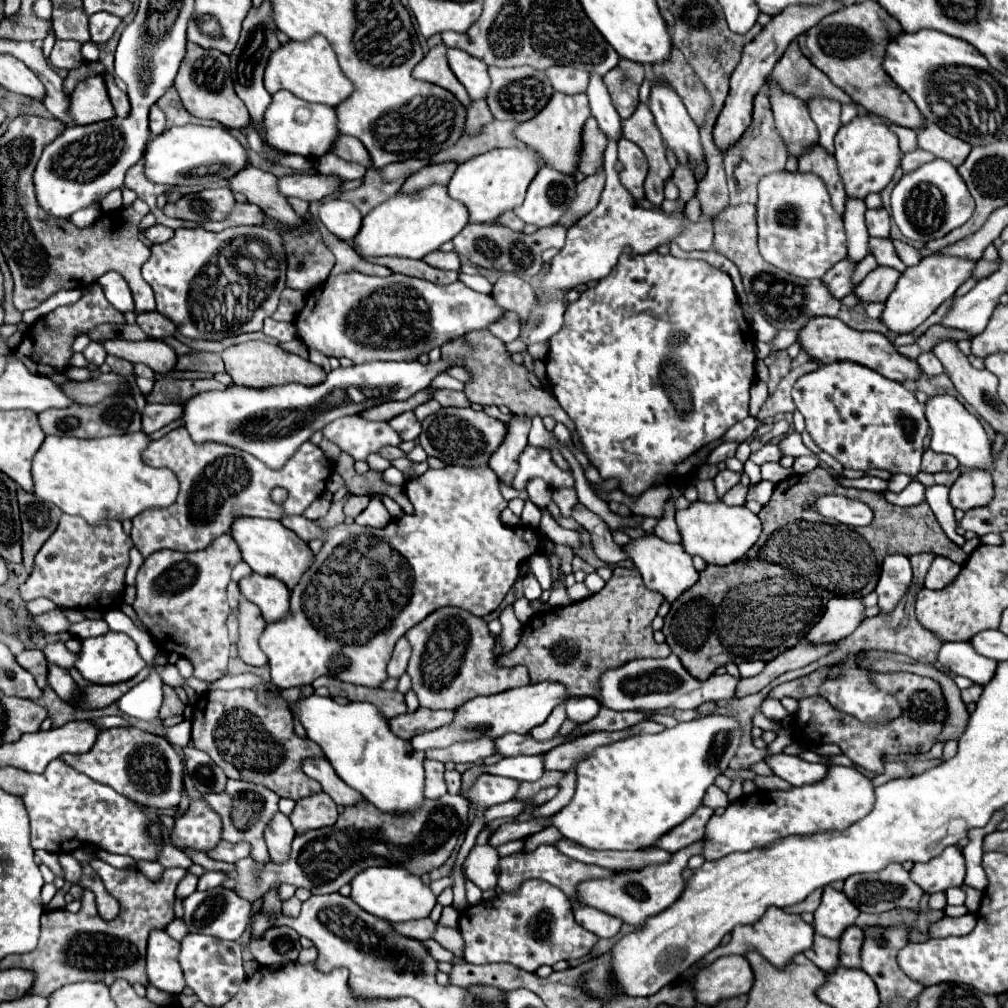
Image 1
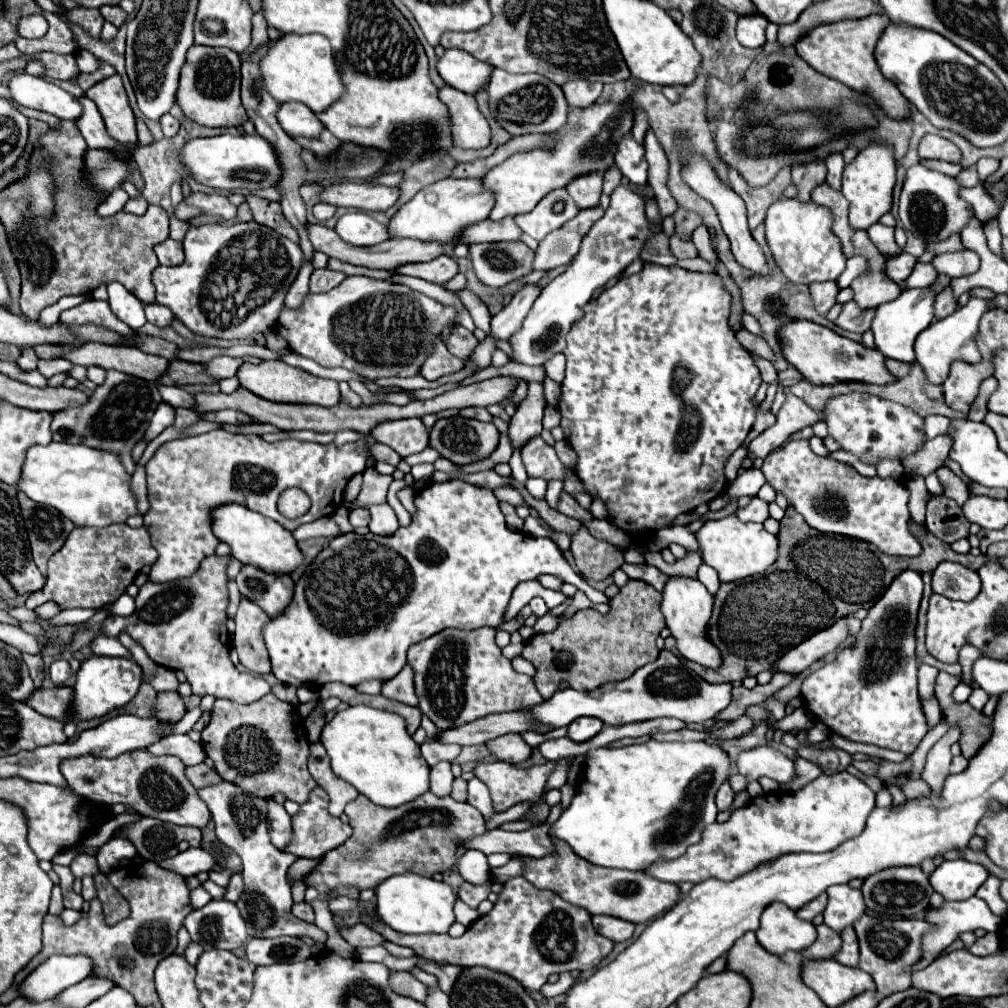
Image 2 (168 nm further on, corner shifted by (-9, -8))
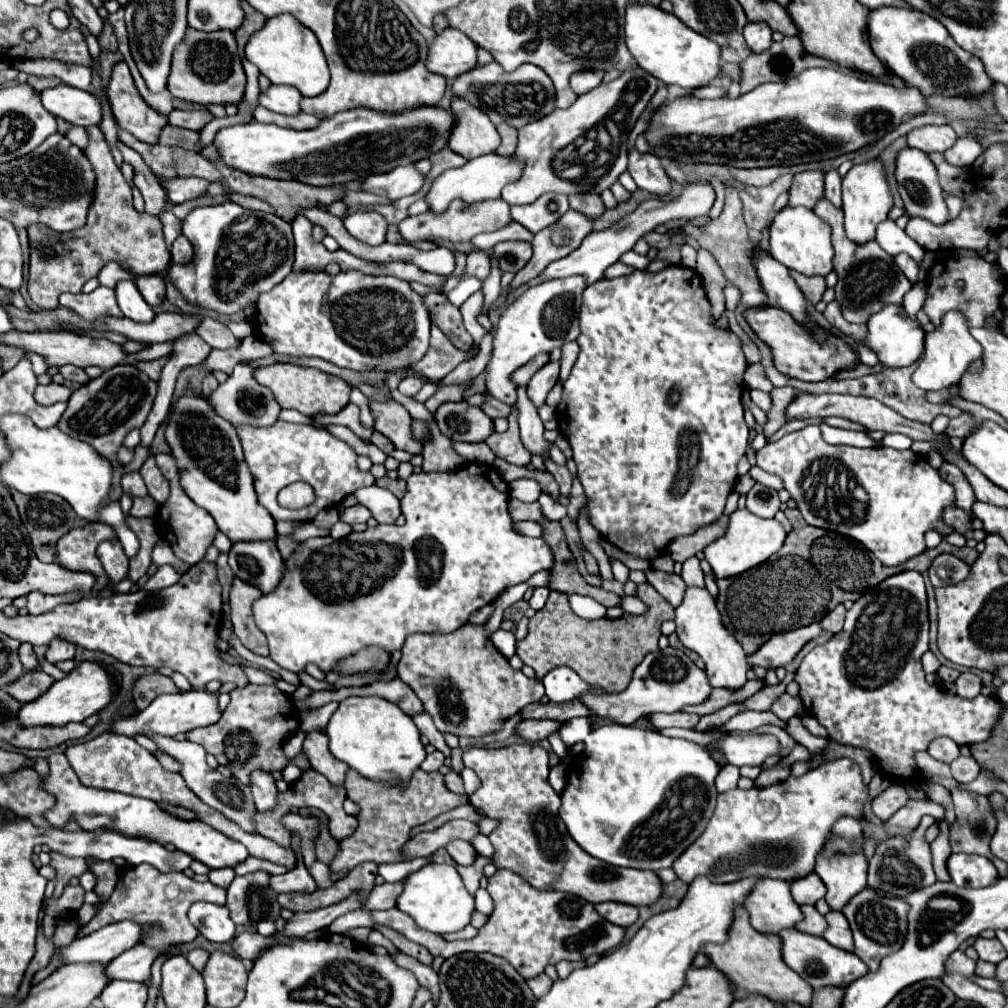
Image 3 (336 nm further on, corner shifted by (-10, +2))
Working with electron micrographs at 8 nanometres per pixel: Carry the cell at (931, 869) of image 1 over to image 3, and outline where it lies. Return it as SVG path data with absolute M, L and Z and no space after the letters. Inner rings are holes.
M952 854L948 858L948 872L956 886L966 888L986 888L994 880L998 880L996 866L976 854Z

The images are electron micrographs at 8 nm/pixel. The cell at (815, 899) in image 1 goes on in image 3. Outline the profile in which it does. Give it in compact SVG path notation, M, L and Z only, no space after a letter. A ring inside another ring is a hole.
M810 874L804 880L796 880L790 886L792 886L792 898L798 902L798 906L816 904L820 898L826 896L826 886L816 874Z

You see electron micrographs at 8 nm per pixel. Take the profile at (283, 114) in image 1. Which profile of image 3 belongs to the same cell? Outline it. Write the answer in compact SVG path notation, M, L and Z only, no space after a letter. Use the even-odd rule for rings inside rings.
M270 84L268 90L260 92L258 104L266 106L278 114L298 114L300 112L300 98L302 94L294 86L284 84Z

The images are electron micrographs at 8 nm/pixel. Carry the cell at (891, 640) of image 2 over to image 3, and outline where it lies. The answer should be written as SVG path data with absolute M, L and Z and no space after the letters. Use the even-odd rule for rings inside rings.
M908 570L908 572L900 572L900 574L894 574L890 578L886 578L884 582L880 582L880 586L874 586L872 590L866 590L854 604L852 608L846 612L846 622L844 622L844 628L842 632L834 634L828 642L816 646L800 664L800 668L796 670L796 682L800 684L800 698L804 702L804 708L808 714L816 716L816 720L828 730L828 736L838 742L838 744L844 744L844 746L854 746L854 748L864 748L868 752L872 752L872 756L878 760L878 766L880 770L886 774L886 776L892 776L896 778L894 782L898 784L906 784L906 782L916 782L920 772L918 772L918 766L914 762L914 754L920 752L920 750L928 750L928 744L938 738L938 736L948 736L952 738L958 746L970 746L970 742L984 742L992 736L992 726L996 724L996 718L1000 718L1000 710L1002 710L1002 702L998 702L994 696L976 696L972 700L964 700L960 696L946 696L944 688L942 686L932 686L926 682L926 674L922 670L922 654L928 650L928 632L930 632L930 620L928 620L928 602L926 602L926 588L924 588L924 580L922 580L922 574L914 572L914 570Z

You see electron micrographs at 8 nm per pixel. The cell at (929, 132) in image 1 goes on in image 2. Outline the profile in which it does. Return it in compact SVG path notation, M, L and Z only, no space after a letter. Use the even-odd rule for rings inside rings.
M927 134L923 136L919 144L919 156L921 158L937 158L945 162L961 162L961 150L947 138L941 138L937 134Z

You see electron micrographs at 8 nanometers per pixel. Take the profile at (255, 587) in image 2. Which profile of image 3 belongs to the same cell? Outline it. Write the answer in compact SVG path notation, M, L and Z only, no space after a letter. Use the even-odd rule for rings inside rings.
M276 540L234 542L232 548L230 548L230 552L228 552L228 564L230 564L232 572L234 572L240 580L258 586L264 594L266 594L266 592L272 592L272 590L278 586L278 582L280 582L280 578L282 578L282 574L284 574L284 560L282 560L282 556L280 556L280 552L278 552L278 548L276 548Z

